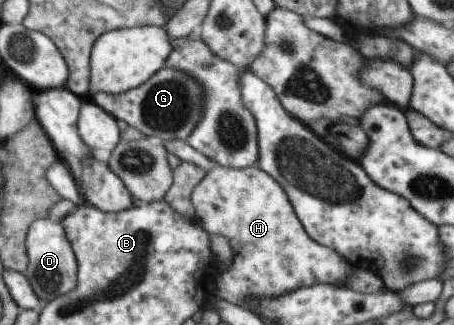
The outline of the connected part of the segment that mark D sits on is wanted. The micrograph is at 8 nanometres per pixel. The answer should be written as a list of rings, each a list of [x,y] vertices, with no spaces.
[[[48,218],[34,220],[25,236],[25,249],[29,263],[23,274],[38,299],[49,302],[50,299],[64,296],[77,287],[77,260],[72,244],[58,223],[50,223]]]

